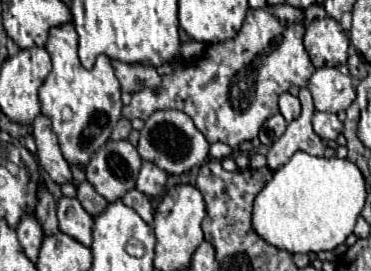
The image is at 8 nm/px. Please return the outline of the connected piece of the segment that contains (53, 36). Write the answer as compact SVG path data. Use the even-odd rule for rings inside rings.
M62 24L62 26L50 30L46 52L52 58L52 72L48 74L48 78L44 80L44 84L40 88L42 116L50 118L52 132L58 136L58 144L60 144L60 150L62 150L66 162L70 166L86 166L86 162L90 162L90 156L108 142L108 138L112 134L112 128L116 126L118 118L122 118L120 82L114 76L114 68L112 68L108 56L98 56L92 70L82 68L82 64L78 60L78 50L76 50L76 30L74 30L72 24Z

